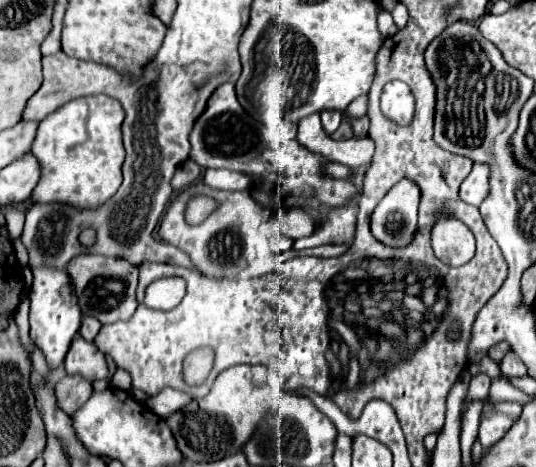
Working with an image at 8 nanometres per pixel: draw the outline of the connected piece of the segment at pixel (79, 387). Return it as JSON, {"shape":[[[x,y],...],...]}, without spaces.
{"shape":[[[63,376],[55,384],[57,406],[69,416],[75,410],[79,410],[85,404],[85,400],[89,400],[89,396],[91,396],[91,382],[81,376]]]}

